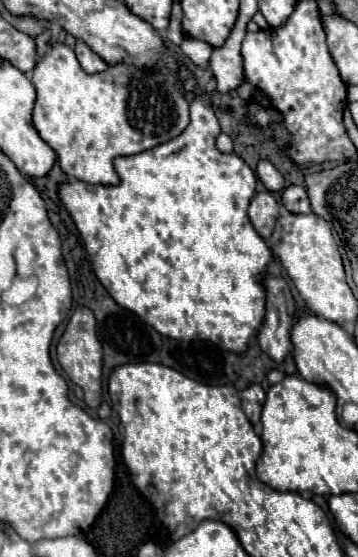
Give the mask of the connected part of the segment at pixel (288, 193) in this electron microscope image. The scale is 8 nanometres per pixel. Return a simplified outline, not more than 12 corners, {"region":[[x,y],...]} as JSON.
{"region":[[305,187],[283,189],[281,203],[291,213],[311,213]]}

